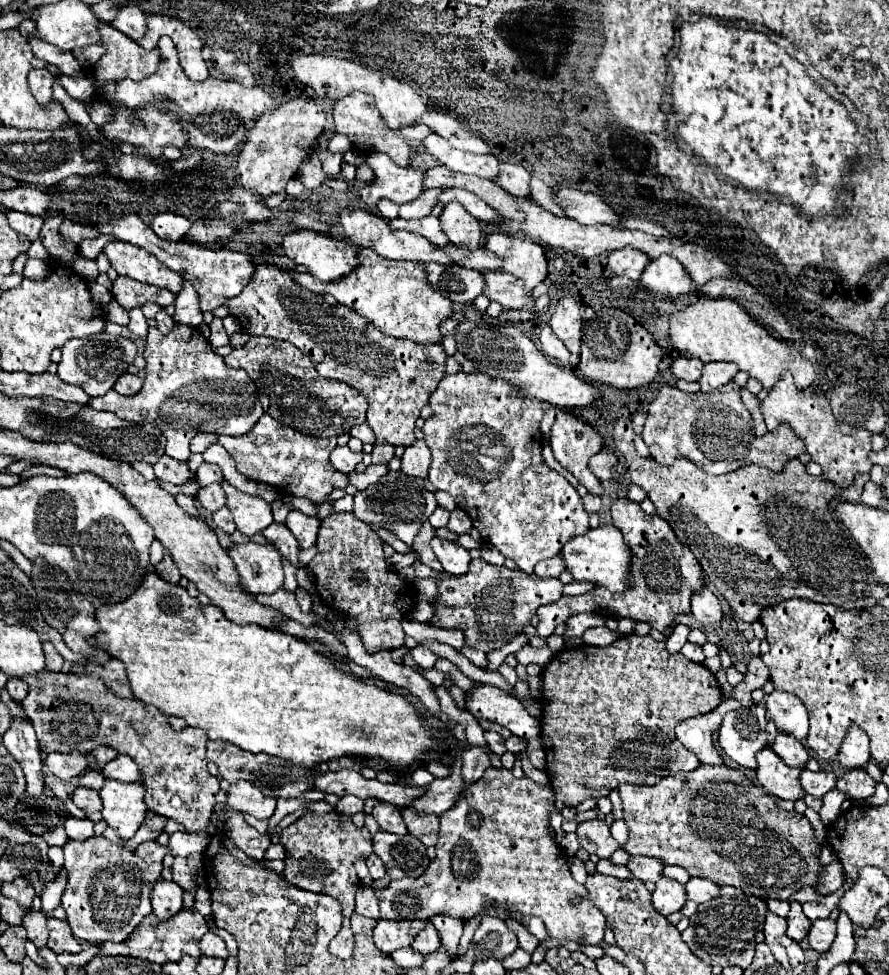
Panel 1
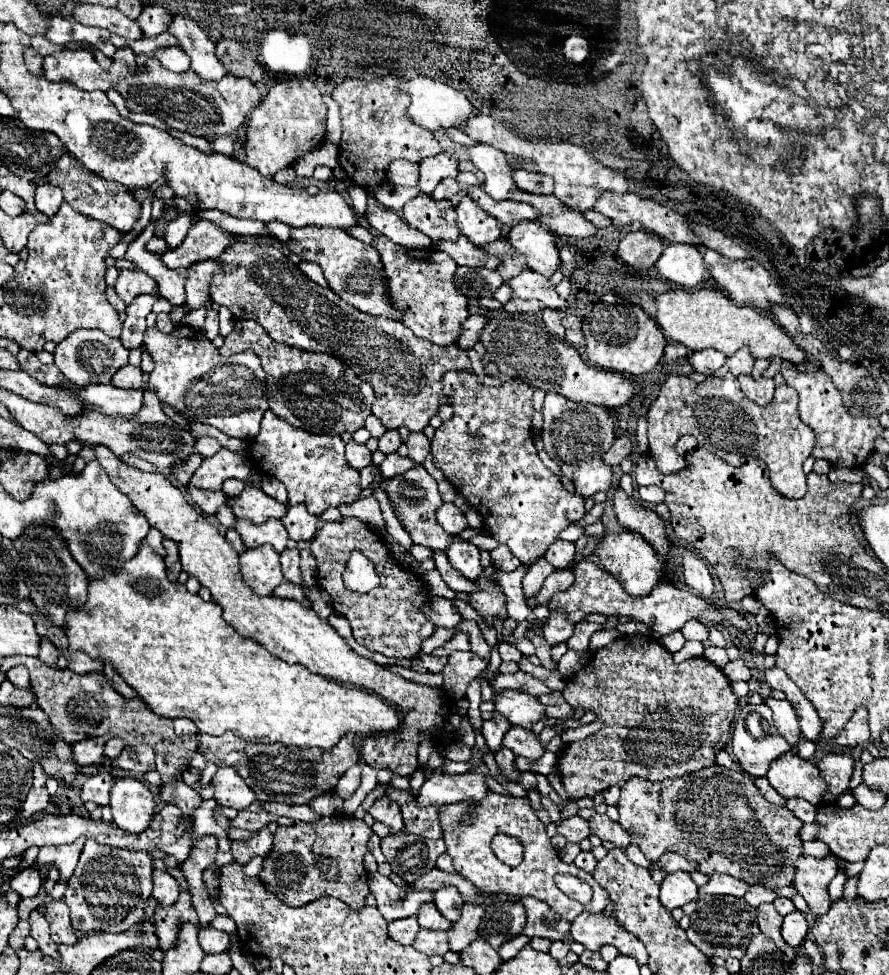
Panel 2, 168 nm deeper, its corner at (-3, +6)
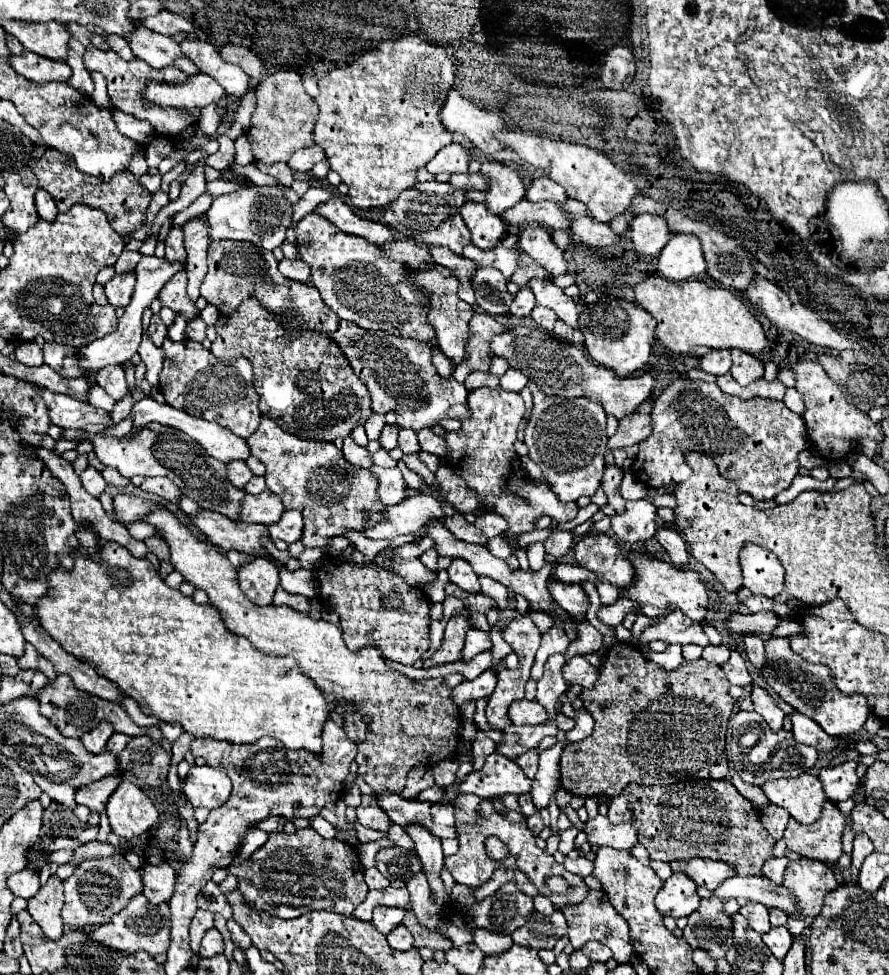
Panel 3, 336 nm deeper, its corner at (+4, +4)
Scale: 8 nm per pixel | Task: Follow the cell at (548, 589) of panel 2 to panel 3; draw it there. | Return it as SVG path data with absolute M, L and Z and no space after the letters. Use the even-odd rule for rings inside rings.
M549 582L549 592L555 602L571 616L571 618L585 618L589 608L589 598L579 584L565 584L565 582Z

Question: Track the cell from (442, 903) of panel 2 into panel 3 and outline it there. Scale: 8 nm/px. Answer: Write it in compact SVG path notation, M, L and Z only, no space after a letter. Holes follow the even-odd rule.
M405 826L405 832L413 840L415 852L419 854L419 858L421 858L421 862L425 866L425 874L427 874L429 886L431 886L431 890L435 894L435 904L445 908L449 904L449 896L445 892L443 882L439 880L439 872L443 868L441 840L433 838L433 834L429 834L427 830L421 830L421 826Z

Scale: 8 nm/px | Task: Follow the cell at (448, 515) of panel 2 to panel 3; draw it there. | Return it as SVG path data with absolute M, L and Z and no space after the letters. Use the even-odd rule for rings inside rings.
M457 514L453 518L445 516L443 526L449 528L459 540L465 540L465 542L471 542L471 544L481 544L481 546L487 546L487 542L489 542L487 536L479 528L475 528L473 524L469 524L461 514Z

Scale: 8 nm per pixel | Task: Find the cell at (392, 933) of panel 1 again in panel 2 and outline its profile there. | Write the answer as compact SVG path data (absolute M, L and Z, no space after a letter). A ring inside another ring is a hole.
M412 916L412 918L408 918L408 920L394 920L394 922L388 924L390 938L392 938L394 942L398 942L398 944L404 944L404 946L412 944L412 940L414 940L416 934L418 934L418 930L420 930L420 926L418 926L416 916Z

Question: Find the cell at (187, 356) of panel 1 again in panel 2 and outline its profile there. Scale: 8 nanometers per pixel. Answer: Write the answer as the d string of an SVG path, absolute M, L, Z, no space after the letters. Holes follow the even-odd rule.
M178 324L170 334L162 334L158 328L148 328L144 346L148 354L154 358L154 370L150 372L146 390L154 390L158 400L170 406L184 420L186 426L190 426L190 422L196 418L240 440L250 440L258 434L260 420L264 412L268 410L268 398L266 398L266 386L264 386L264 370L254 352L248 350L248 352L240 352L240 354L224 358L218 352L218 348L204 336L202 330L188 328L184 324ZM200 408L204 408L202 416L198 416Z

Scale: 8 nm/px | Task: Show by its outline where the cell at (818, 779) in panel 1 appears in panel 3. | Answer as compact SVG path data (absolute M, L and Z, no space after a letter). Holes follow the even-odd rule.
M847 760L841 766L821 770L819 780L823 782L825 794L831 802L841 802L853 796L853 790L857 790L857 784L859 784L855 770L857 770L855 760Z

